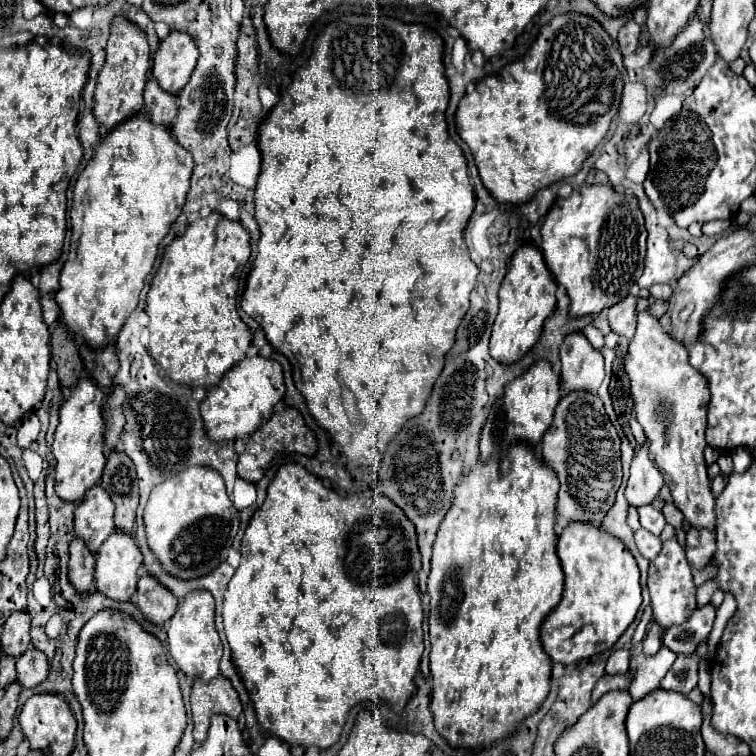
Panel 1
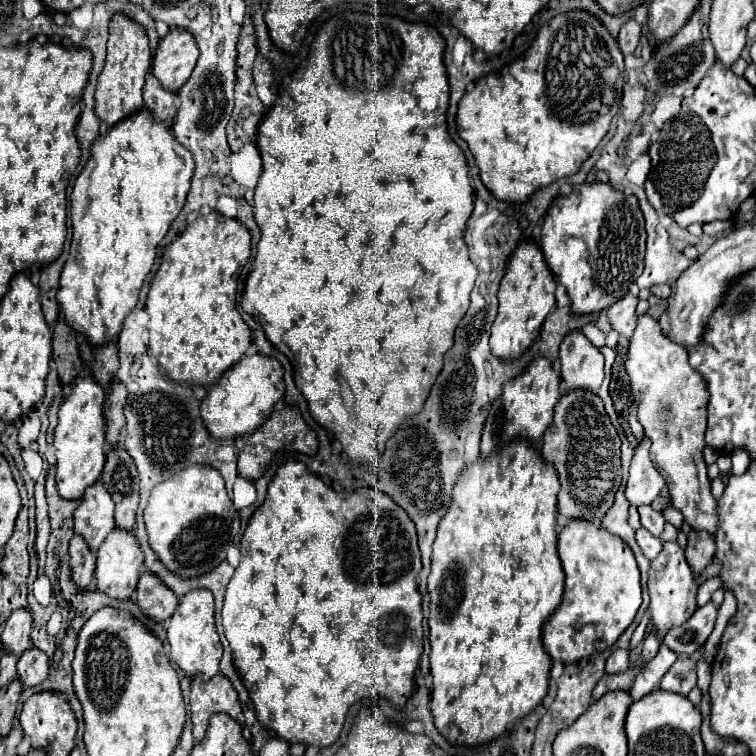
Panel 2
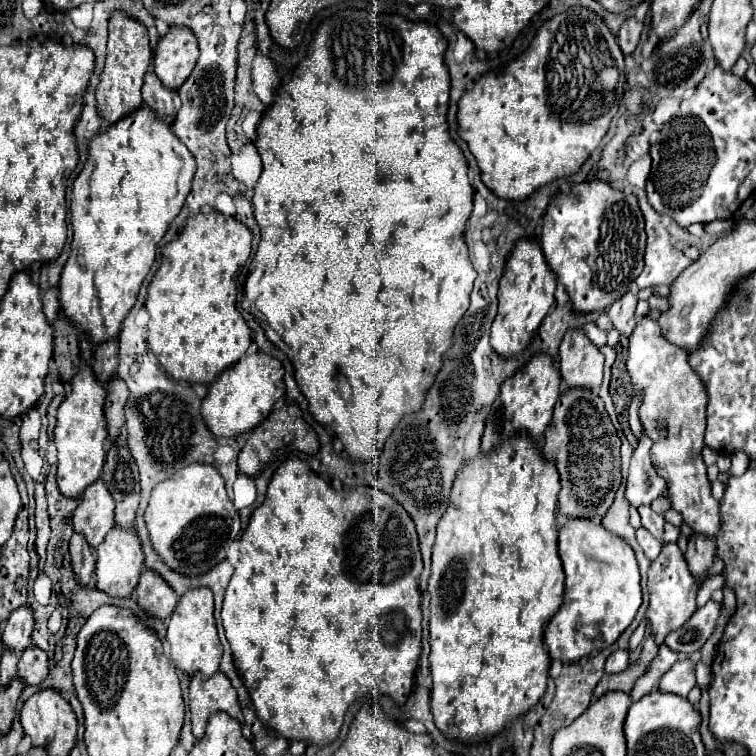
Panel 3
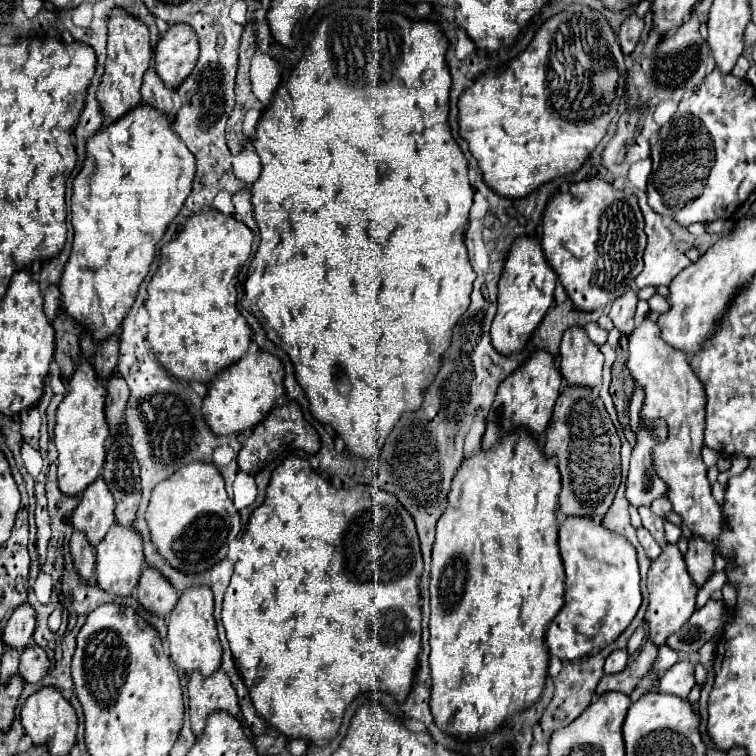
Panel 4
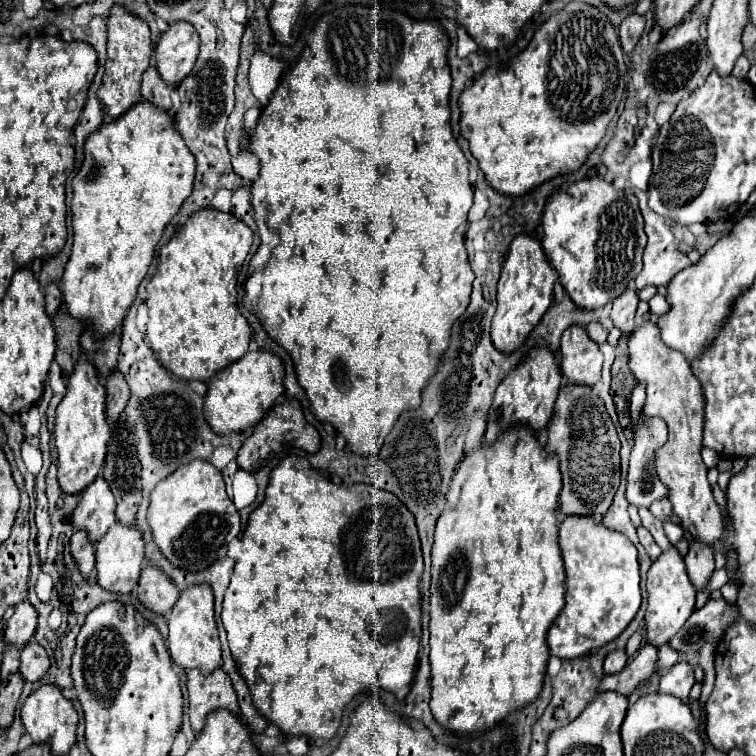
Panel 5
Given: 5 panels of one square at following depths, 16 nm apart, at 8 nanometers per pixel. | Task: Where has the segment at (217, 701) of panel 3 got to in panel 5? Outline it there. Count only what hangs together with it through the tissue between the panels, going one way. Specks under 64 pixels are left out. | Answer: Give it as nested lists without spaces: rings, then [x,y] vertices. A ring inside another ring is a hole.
[[[216,668],[216,672],[210,672],[208,676],[202,676],[202,672],[188,672],[188,708],[190,708],[190,722],[192,730],[198,734],[204,726],[204,716],[216,708],[226,708],[234,714],[240,712],[232,682],[228,674],[222,668]]]

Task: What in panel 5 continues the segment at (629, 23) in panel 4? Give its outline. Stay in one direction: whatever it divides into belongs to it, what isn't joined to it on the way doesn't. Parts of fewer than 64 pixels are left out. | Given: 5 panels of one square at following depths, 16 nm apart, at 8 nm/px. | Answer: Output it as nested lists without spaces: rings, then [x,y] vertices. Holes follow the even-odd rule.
[[[632,12],[630,16],[624,18],[624,22],[618,28],[618,36],[620,36],[620,42],[622,42],[624,52],[632,52],[634,50],[634,46],[638,44],[640,36],[644,32],[644,26],[646,26],[644,16],[640,16],[636,12]]]

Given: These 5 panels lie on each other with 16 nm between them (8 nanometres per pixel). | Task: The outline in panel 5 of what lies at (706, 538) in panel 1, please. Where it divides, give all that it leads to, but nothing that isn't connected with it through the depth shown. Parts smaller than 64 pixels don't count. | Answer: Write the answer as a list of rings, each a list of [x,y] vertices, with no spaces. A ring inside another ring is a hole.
[[[692,540],[690,550],[684,556],[684,562],[686,562],[688,578],[692,580],[692,586],[696,588],[698,594],[704,592],[714,572],[714,550],[710,546],[704,546]]]

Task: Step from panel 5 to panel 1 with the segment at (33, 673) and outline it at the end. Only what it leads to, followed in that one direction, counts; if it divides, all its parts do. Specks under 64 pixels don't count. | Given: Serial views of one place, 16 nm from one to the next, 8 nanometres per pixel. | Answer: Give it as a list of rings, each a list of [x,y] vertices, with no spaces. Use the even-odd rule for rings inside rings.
[[[30,648],[28,652],[24,652],[24,656],[18,658],[16,670],[18,670],[16,680],[22,684],[22,688],[34,688],[48,676],[48,658],[40,650]]]

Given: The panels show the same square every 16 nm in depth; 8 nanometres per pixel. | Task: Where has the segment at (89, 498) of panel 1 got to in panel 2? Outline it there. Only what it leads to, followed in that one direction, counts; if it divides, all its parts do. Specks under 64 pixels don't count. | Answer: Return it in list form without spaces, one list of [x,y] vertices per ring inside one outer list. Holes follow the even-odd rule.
[[[98,480],[86,488],[78,508],[74,510],[74,532],[84,536],[88,546],[96,550],[114,528],[114,500]]]

